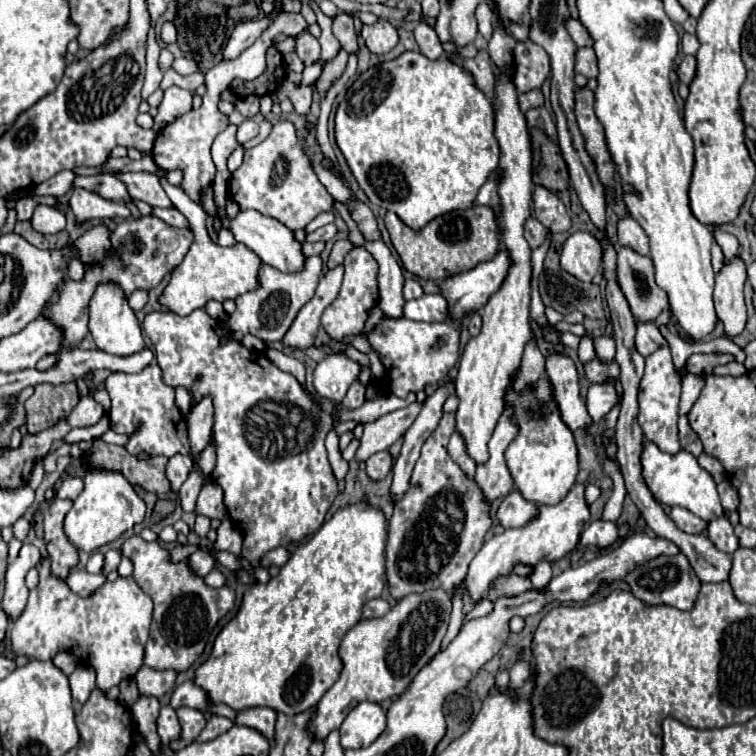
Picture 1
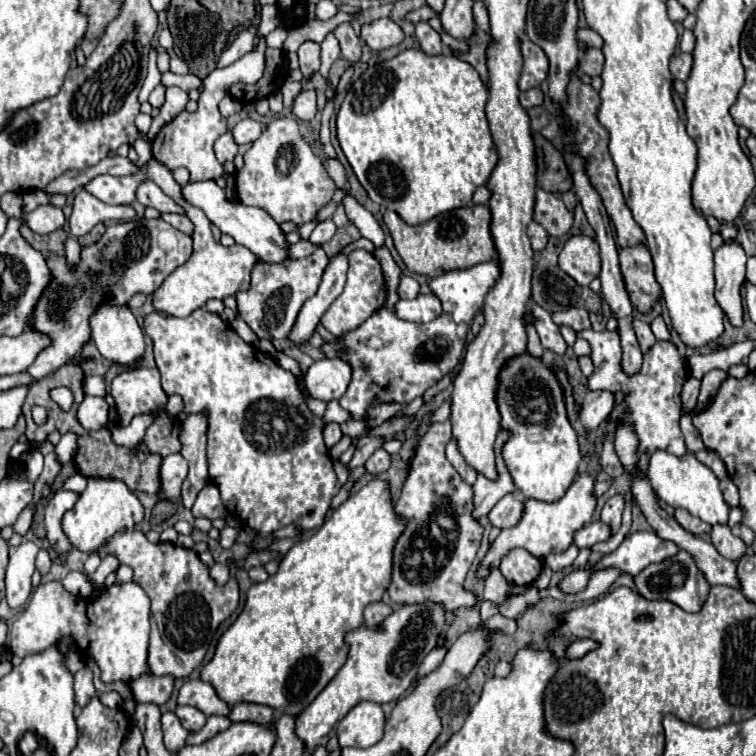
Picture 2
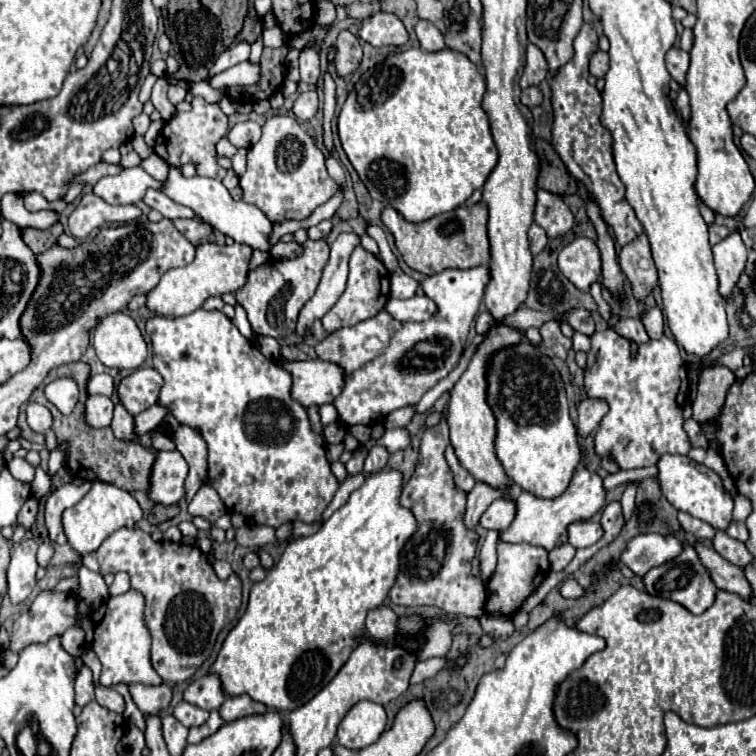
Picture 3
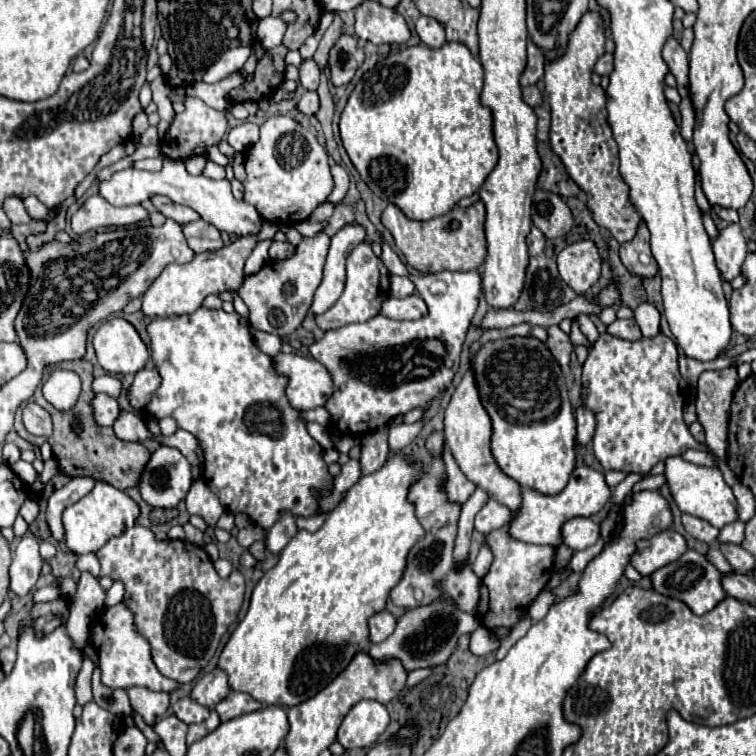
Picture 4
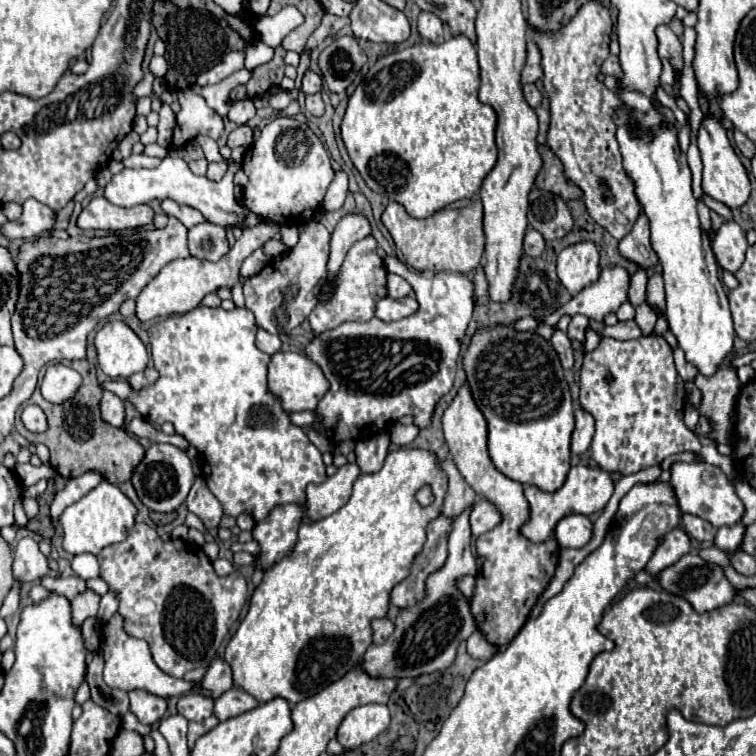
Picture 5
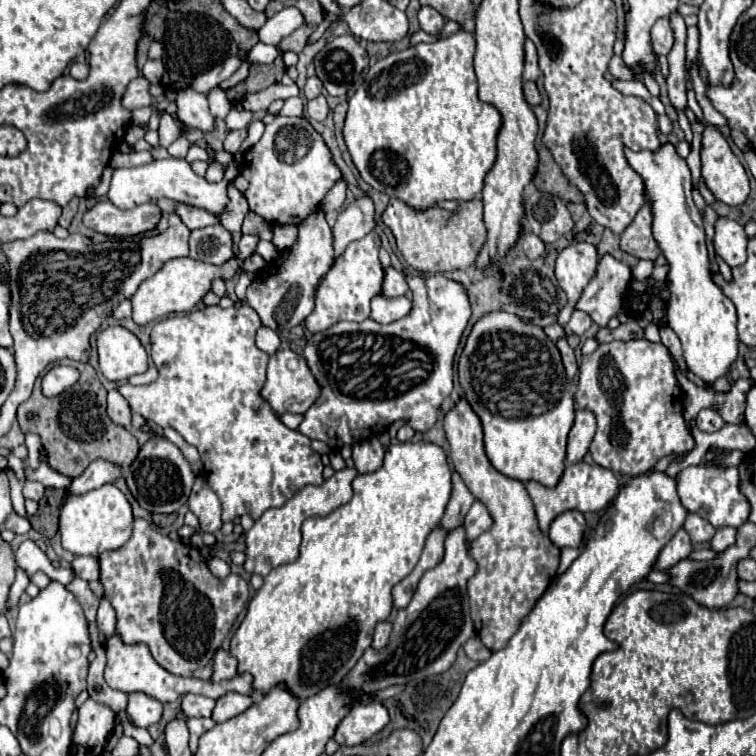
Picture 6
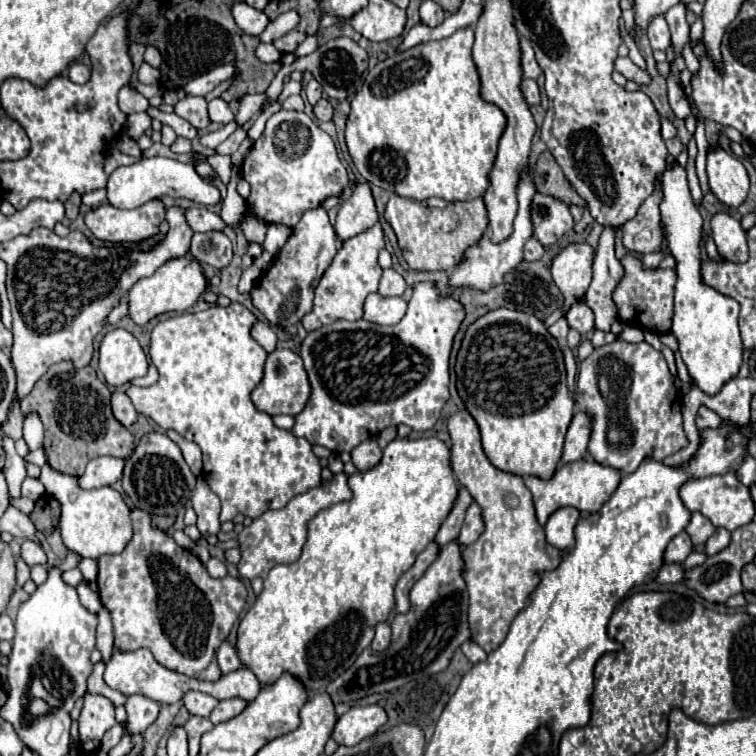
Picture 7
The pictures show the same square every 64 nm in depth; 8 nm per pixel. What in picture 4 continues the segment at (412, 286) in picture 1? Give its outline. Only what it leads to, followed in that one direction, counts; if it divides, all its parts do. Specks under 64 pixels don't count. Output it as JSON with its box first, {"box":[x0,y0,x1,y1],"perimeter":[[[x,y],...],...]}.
{"box":[390,276,414,298],"perimeter":[[[390,276],[390,296],[406,298],[414,294],[414,284],[404,276]]]}

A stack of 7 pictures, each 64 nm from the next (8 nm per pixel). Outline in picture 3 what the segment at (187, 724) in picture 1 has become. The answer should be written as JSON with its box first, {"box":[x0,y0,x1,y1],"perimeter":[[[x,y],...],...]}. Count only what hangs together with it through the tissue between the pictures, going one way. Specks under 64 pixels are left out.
{"box":[174,702,208,728],"perimeter":[[[178,702],[174,706],[174,716],[186,726],[186,728],[192,728],[192,726],[202,726],[206,720],[208,720],[208,712],[190,704],[190,702]]]}

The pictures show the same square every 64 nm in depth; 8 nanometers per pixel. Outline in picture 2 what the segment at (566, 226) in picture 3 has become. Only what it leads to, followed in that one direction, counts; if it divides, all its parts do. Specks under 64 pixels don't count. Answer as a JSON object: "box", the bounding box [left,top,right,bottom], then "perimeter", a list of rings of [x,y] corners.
{"box":[534,188,574,236],"perimeter":[[[536,188],[536,210],[534,220],[544,226],[550,236],[562,236],[572,228],[574,216],[566,210],[562,198],[558,194]]]}

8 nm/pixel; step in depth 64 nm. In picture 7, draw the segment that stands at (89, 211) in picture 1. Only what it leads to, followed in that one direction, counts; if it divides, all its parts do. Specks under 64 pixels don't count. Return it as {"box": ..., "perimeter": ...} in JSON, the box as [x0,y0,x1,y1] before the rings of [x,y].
{"box":[84,200,166,242],"perimeter":[[[150,200],[134,210],[120,210],[120,208],[114,208],[110,204],[104,204],[100,208],[90,210],[84,216],[84,222],[98,240],[104,240],[104,242],[142,242],[142,240],[148,240],[148,238],[158,234],[158,226],[164,220],[164,212],[166,212],[166,208],[164,208],[162,200]]]}

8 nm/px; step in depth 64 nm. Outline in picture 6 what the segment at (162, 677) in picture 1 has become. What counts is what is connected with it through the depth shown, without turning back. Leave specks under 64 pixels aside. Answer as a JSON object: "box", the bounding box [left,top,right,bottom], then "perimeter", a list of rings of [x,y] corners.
{"box":[126,692,162,728],"perimeter":[[[132,692],[132,694],[128,694],[126,712],[136,728],[148,728],[160,720],[162,704],[142,692]]]}

